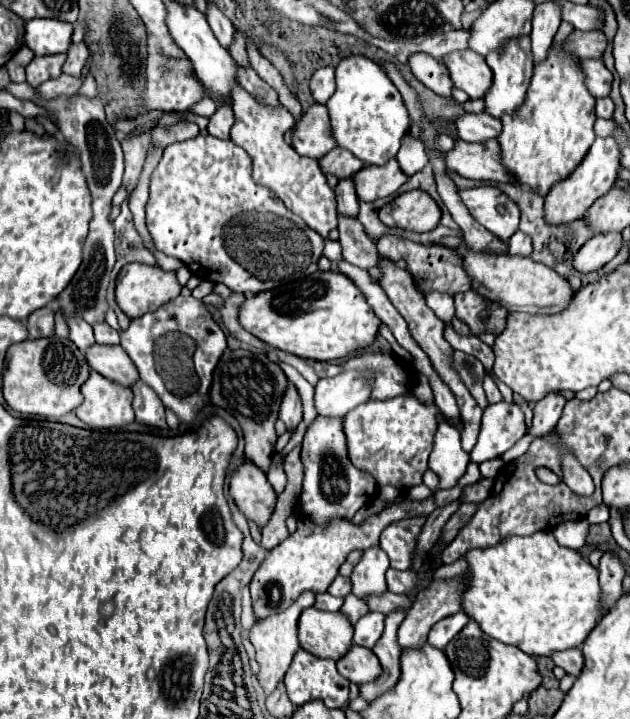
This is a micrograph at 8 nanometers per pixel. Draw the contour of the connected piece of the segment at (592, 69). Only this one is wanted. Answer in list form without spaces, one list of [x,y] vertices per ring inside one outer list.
[[[582,60],[580,68],[586,74],[586,86],[588,86],[590,94],[594,94],[594,98],[610,96],[610,88],[612,88],[614,76],[604,66],[602,60]]]

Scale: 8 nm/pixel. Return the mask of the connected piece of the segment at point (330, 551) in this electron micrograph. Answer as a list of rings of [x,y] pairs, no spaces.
[[[428,496],[422,502],[406,500],[402,504],[392,504],[380,514],[366,518],[362,524],[352,524],[350,520],[336,520],[332,522],[332,526],[316,526],[310,518],[298,518],[296,532],[266,554],[264,562],[260,564],[250,582],[256,620],[286,610],[306,590],[312,590],[314,594],[326,592],[332,580],[338,576],[338,568],[344,564],[346,556],[352,550],[368,550],[372,546],[378,546],[378,538],[390,522],[410,516],[428,516],[434,508],[438,508],[436,500],[434,496]]]

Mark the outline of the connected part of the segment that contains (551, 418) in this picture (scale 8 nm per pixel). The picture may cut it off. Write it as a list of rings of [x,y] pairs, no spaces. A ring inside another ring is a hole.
[[[560,392],[546,394],[540,402],[536,402],[530,436],[540,436],[540,434],[550,432],[556,426],[558,418],[562,416],[564,404],[566,404],[566,398]]]

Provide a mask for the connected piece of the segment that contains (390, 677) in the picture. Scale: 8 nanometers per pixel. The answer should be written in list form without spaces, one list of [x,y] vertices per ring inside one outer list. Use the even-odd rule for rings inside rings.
[[[392,612],[386,616],[386,628],[382,638],[378,640],[374,654],[378,656],[380,664],[382,664],[382,674],[368,684],[360,686],[360,696],[366,700],[376,700],[380,698],[380,694],[386,694],[388,690],[392,690],[400,678],[400,646],[396,646],[396,634],[398,634],[398,626],[404,620],[404,612]]]

